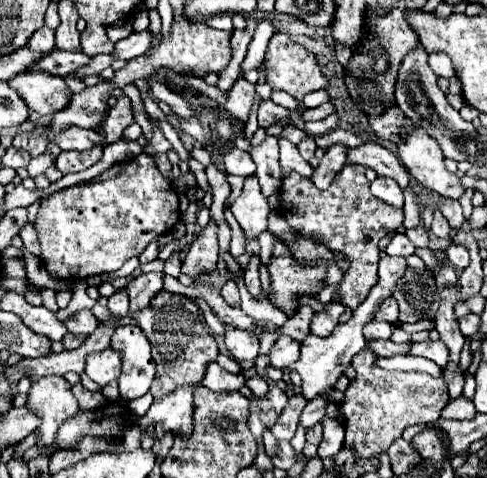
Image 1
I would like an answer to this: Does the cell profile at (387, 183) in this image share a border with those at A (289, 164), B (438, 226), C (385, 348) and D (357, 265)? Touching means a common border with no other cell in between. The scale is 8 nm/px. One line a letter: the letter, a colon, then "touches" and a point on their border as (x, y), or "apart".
A: apart
B: apart
C: apart
D: touches (382, 200)

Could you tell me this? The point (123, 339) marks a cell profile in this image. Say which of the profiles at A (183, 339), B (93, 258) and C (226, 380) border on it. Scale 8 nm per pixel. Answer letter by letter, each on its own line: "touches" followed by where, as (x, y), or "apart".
A: touches (151, 353)
B: apart
C: apart

